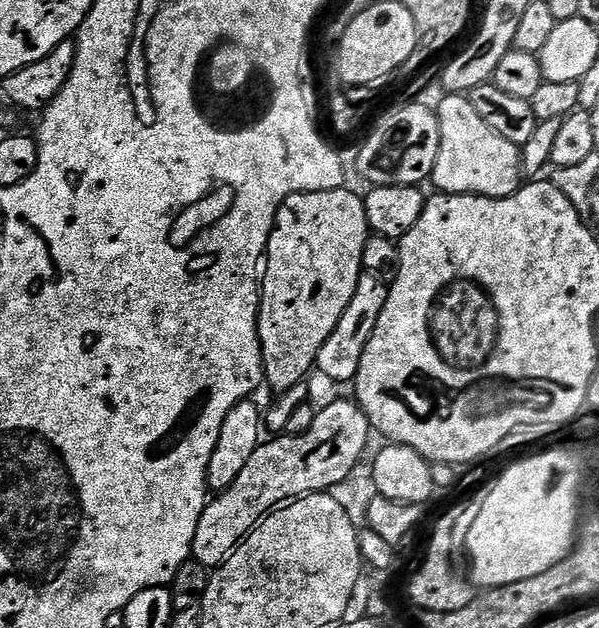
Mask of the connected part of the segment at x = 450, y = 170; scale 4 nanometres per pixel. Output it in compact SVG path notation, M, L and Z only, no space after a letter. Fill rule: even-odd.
M447 94L440 100L439 106L437 105L437 113L439 115L439 127L441 128L441 148L437 152L437 164L430 177L430 181L432 183L435 182L434 189L436 191L445 194L480 194L481 196L489 196L490 198L504 198L519 189L521 179L524 177L520 147L509 144L509 140L505 140L505 136L497 136L497 132L493 132L493 128L489 128L489 124L485 124L485 120L481 120L481 116L474 110L470 97L461 94Z

